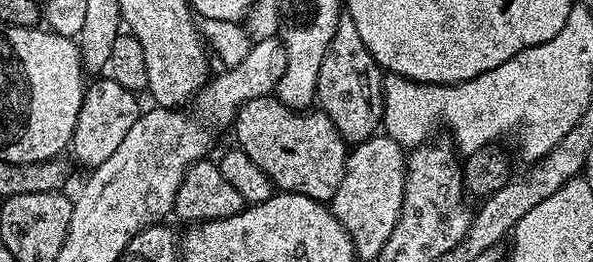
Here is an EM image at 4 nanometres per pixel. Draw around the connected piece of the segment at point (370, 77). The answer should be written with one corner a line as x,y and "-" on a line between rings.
348,17
339,19
332,45
328,45
326,56
320,65
316,99
321,110
325,111
328,117
332,117
336,129
347,144
363,143
381,128
384,113
383,78
384,72
372,57
372,53
368,53
368,45
360,41
356,21

